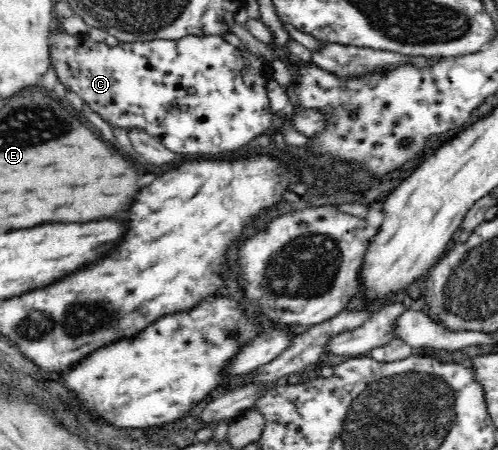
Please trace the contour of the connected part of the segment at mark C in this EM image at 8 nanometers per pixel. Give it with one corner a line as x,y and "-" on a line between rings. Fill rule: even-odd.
230,31
213,35
186,35
178,40
154,39
147,42
119,43
109,47
95,43
86,33
52,35
52,62
63,85
75,91
111,125
121,129
138,127
159,140
167,149
193,157
225,157
239,151
261,136
273,121
267,82
272,78
270,64
251,52

